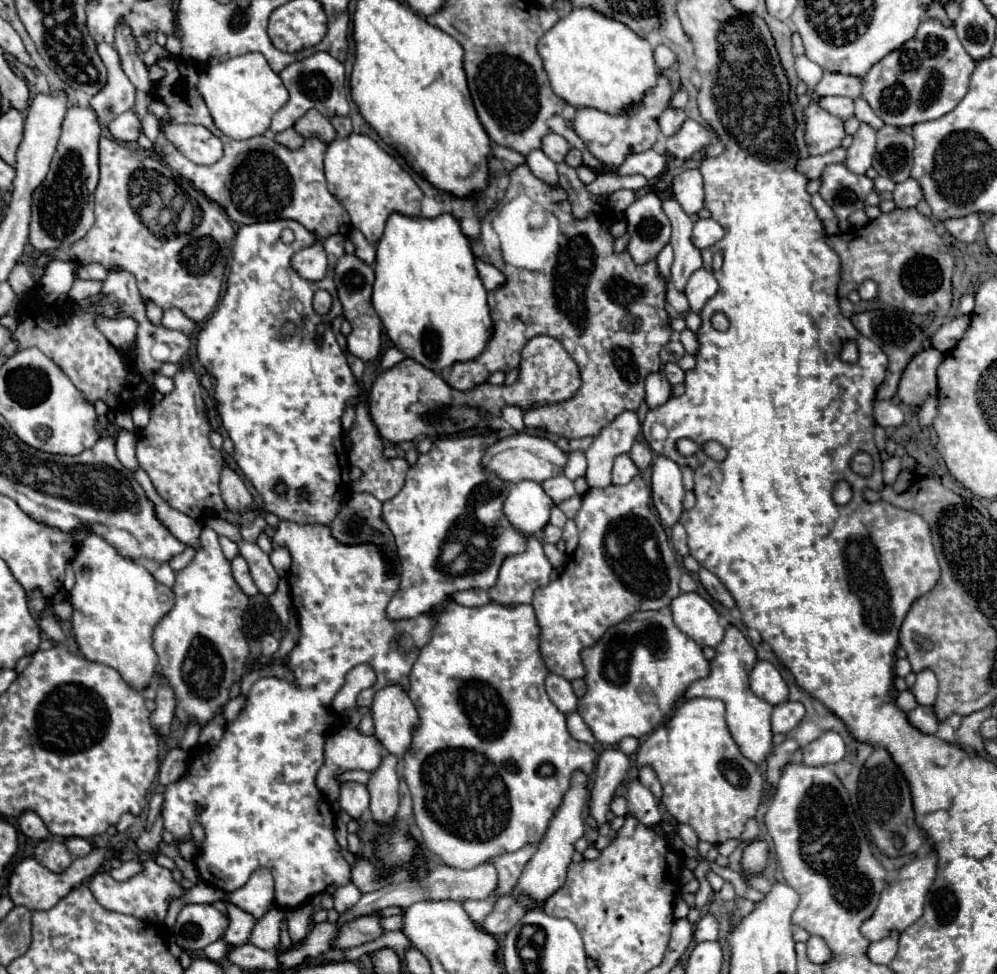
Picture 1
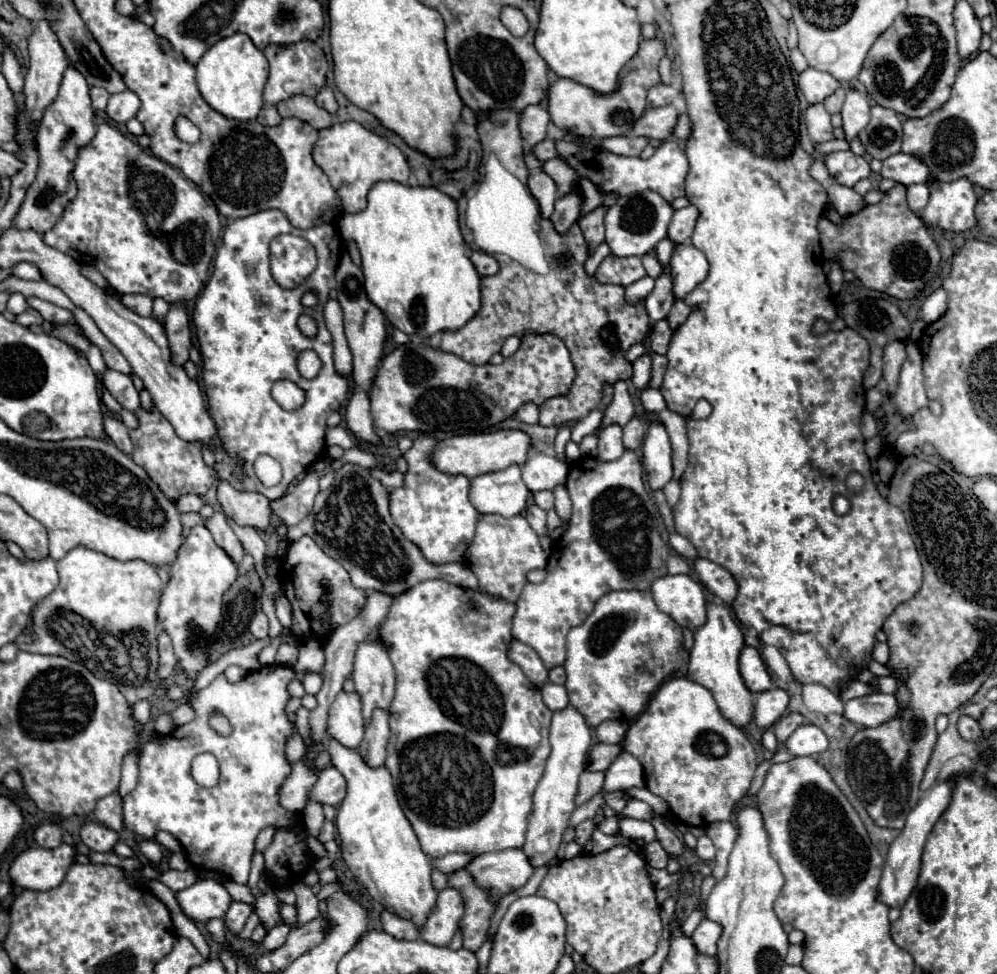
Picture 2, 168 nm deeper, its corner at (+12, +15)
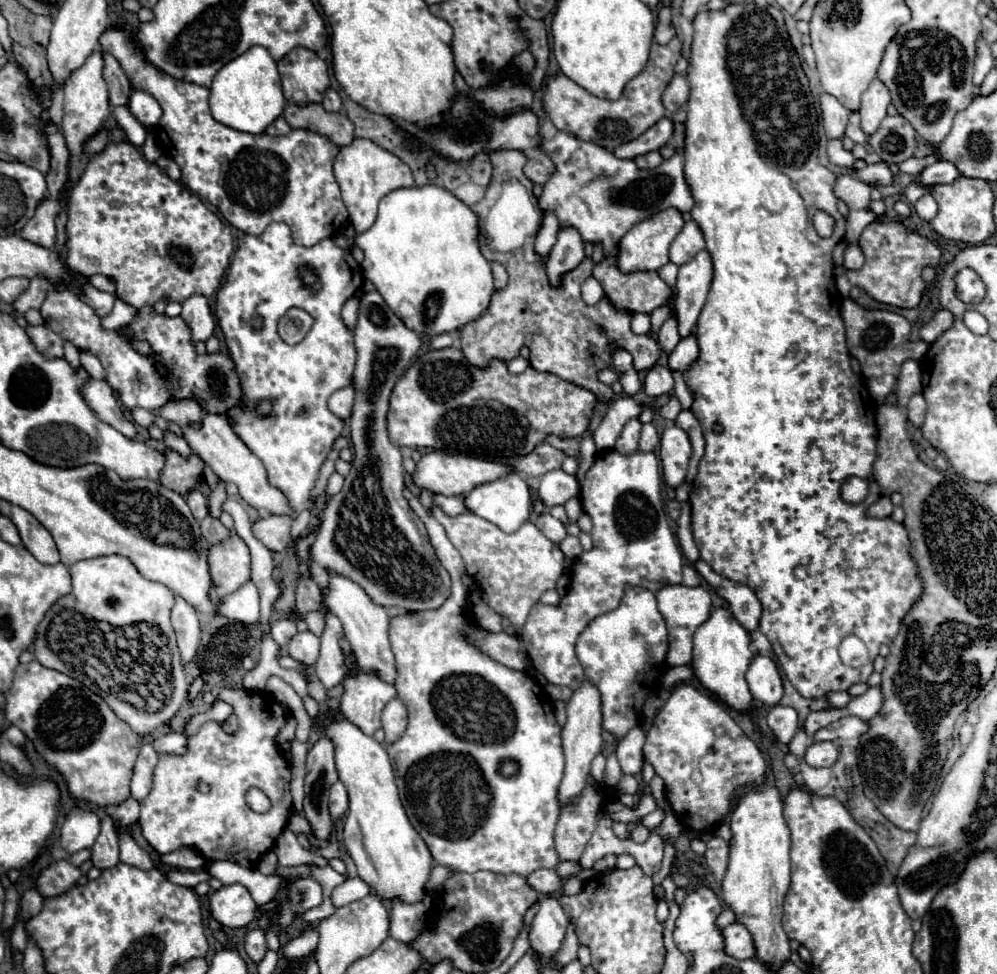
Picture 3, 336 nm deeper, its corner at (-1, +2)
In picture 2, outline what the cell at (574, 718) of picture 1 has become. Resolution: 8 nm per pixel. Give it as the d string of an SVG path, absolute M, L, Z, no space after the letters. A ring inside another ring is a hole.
M545 682L541 686L541 694L543 694L543 702L547 704L549 710L559 710L559 708L565 708L569 704L569 698L567 698L567 690L563 686L557 686L557 684L551 684L551 682Z

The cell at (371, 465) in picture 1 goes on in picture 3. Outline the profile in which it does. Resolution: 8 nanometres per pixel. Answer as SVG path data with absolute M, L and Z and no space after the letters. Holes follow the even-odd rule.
M432 505L430 513L444 525L448 539L460 551L466 563L466 573L484 591L484 601L496 613L508 617L516 629L520 629L526 623L532 605L540 601L544 591L554 589L558 577L564 571L564 553L560 547L552 545L552 541L548 541L544 533L540 533L540 529L536 529L532 523L524 523L514 533L504 533L500 527L476 515L448 517L438 505Z

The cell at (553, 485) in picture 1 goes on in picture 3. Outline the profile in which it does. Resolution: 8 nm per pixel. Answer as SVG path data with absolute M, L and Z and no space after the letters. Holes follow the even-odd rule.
M554 469L542 477L538 495L546 507L564 505L568 499L580 495L580 485L574 475L568 475L562 469Z

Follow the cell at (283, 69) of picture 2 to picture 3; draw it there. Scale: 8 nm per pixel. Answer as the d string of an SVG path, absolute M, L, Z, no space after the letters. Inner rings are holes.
M304 47L292 49L284 59L278 61L282 77L282 91L288 103L310 105L322 103L324 93L330 87L328 65L318 59L314 51Z

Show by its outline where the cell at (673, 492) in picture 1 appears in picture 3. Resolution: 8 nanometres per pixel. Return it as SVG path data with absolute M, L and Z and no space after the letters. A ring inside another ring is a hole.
M668 427L662 433L660 441L660 459L662 459L662 473L668 487L676 489L684 483L686 467L690 459L692 447L688 435L678 427Z

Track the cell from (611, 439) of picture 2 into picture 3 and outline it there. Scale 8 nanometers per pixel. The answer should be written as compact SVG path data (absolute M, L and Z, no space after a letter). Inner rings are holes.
M638 419L628 421L628 423L624 425L624 429L622 429L622 433L618 435L618 439L616 439L616 447L614 447L614 449L616 449L618 453L624 453L624 455L634 453L634 451L638 449L640 427L642 427L642 423L640 423Z

